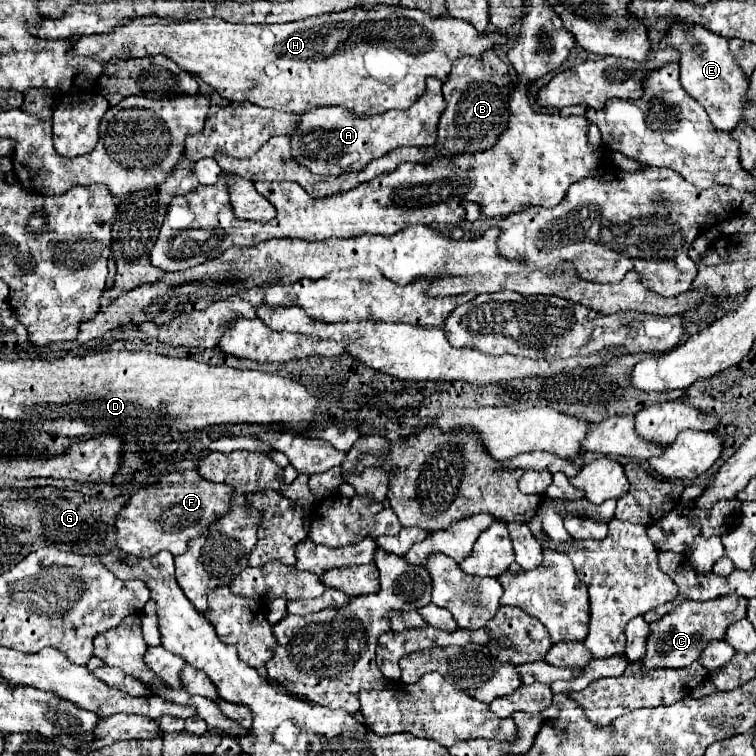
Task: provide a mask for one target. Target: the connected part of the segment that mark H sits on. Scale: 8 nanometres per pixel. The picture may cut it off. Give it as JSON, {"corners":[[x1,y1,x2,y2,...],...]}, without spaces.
{"corners":[[360,5,350,7,346,11,338,11,338,13,324,13,324,15,316,15,316,17,308,17,302,21,292,21,286,25,244,25,244,23,228,23,224,19,212,17,212,19,198,19,198,21,172,21,172,19,160,19,160,17,148,17,148,19,134,19,128,23,122,23,120,27,116,27,110,33,102,33,102,35,84,35,84,37,76,37,76,51,80,51,80,55,100,55,100,59,110,61,114,57,140,57,140,55,168,55,170,59,174,59,184,71,198,75,202,81,206,81,210,87,214,87,224,99,228,101,240,101,240,99,248,99,250,103,256,103,260,107,272,107,272,109,282,109,282,111,296,111,302,113,304,109,310,107,324,107,324,105,342,105,348,107,352,113,360,115,360,113,384,113,388,109,406,109,414,103,416,97,420,97,424,93,426,87,426,77,438,77,438,79,446,79,452,67,452,59,460,57,460,55,480,55,482,51,494,47,494,45,502,45,506,43,506,37,496,33,496,31,486,31,486,33,478,33,470,23,462,21,462,19,450,19,450,17,430,17,428,13,420,11,420,9,408,9,408,7,390,7,390,5,374,5,372,9,364,9]]}

